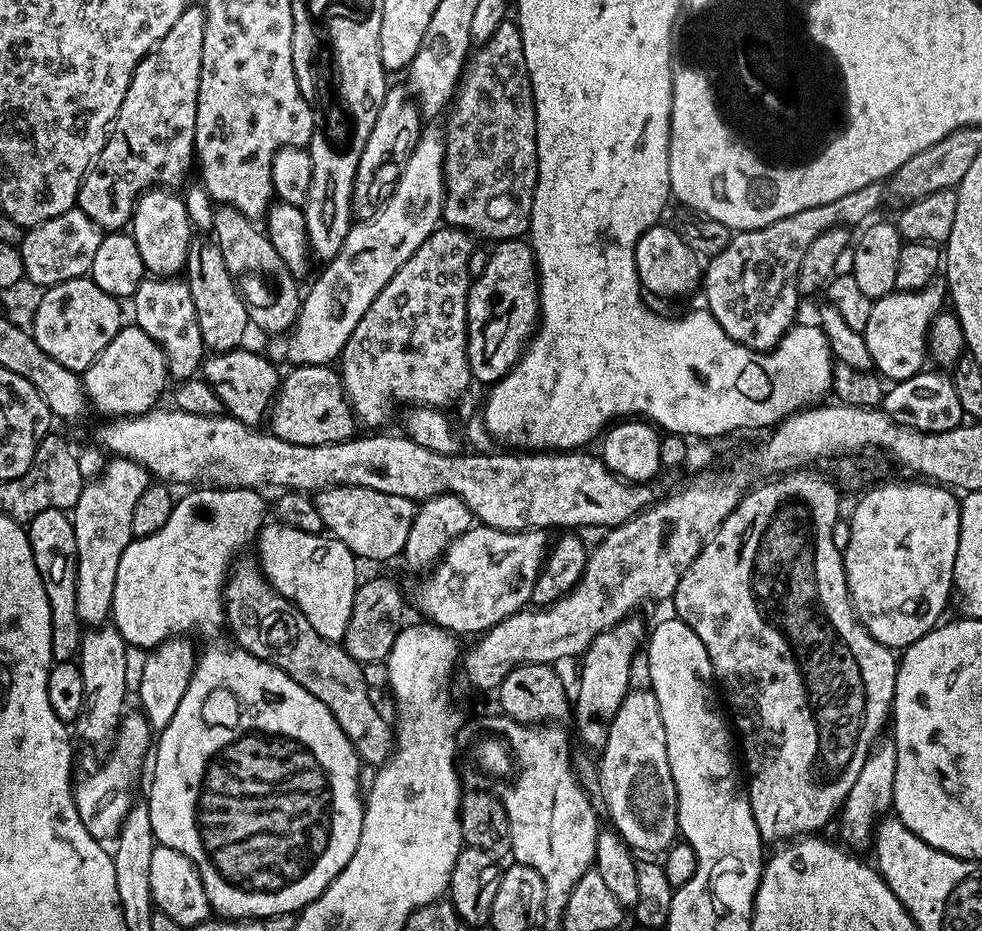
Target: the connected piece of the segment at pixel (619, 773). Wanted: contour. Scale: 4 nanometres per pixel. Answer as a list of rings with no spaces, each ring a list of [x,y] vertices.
[[[651,690],[629,691],[624,697],[614,722],[608,728],[604,751],[598,756],[598,789],[604,795],[611,827],[628,843],[628,847],[640,854],[663,854],[677,843],[678,802],[674,778],[670,774],[670,758],[666,758],[666,730],[662,727],[662,710],[658,710],[658,698]]]

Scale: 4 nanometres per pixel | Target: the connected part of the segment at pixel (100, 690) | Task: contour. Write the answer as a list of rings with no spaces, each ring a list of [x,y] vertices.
[[[111,622],[89,627],[80,637],[78,663],[82,670],[84,711],[81,712],[80,719],[75,721],[74,732],[88,744],[107,745],[113,739],[114,729],[125,715],[124,699],[130,696],[130,689],[126,686],[128,647],[129,641],[122,638],[120,631]]]

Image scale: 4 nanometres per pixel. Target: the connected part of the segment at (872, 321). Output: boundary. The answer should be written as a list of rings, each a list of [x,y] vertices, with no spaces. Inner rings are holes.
[[[937,278],[922,290],[893,291],[873,301],[863,334],[873,367],[881,377],[890,382],[905,380],[925,367],[928,331],[933,318],[943,309],[947,296],[947,283]]]

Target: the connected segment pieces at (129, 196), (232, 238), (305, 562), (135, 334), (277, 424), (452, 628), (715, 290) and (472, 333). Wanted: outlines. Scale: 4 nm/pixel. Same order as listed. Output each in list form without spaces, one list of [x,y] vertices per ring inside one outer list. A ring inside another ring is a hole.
[[[189,6],[182,10],[182,18],[166,30],[166,38],[162,38],[156,43],[152,51],[146,53],[138,62],[134,74],[130,78],[130,86],[126,90],[126,98],[122,98],[122,106],[118,110],[114,123],[107,133],[104,148],[96,155],[94,167],[84,176],[84,181],[80,184],[80,192],[76,195],[76,203],[79,208],[94,221],[101,230],[120,230],[125,227],[132,219],[132,211],[136,208],[136,199],[147,192],[149,188],[161,187],[165,190],[179,189],[179,184],[188,176],[188,170],[194,164],[194,149],[196,146],[196,115],[198,114],[198,82],[202,74],[202,37],[206,35],[206,14],[203,7]]]
[[[228,204],[217,205],[213,209],[211,231],[219,250],[222,252],[223,262],[230,271],[230,276],[234,278],[236,288],[246,306],[249,323],[256,329],[264,330],[269,335],[277,335],[289,331],[295,324],[297,314],[300,312],[300,302],[302,299],[300,289],[296,284],[297,279],[279,257],[277,250],[270,242],[267,233],[257,223],[249,219],[248,216],[229,206]]]
[[[268,522],[260,529],[254,541],[254,552],[259,559],[263,577],[272,585],[273,590],[297,607],[324,638],[343,641],[346,626],[350,622],[350,610],[354,606],[354,594],[358,583],[356,577],[358,557],[346,545],[334,534],[307,532],[295,528],[293,524]]]
[[[124,326],[114,338],[110,338],[110,344],[98,354],[98,358],[90,362],[82,379],[87,403],[92,403],[104,418],[119,418],[151,412],[161,403],[164,383],[169,383],[170,377],[168,363],[158,342],[150,338],[146,330]]]
[[[302,364],[288,371],[292,372],[283,373],[270,409],[271,435],[298,446],[320,446],[353,439],[358,421],[344,393],[339,371],[326,364]]]
[[[477,523],[464,531],[458,538],[450,542],[443,556],[436,561],[428,576],[420,584],[416,592],[416,604],[425,612],[429,621],[435,622],[441,628],[448,629],[453,634],[460,632],[476,632],[483,634],[498,622],[510,618],[510,614],[521,611],[532,600],[534,582],[548,555],[550,536],[544,530],[529,530],[526,532],[507,532]]]
[[[880,182],[867,184],[858,190],[844,192],[842,198],[827,200],[823,206],[803,208],[798,210],[798,214],[782,216],[773,224],[758,226],[749,232],[736,232],[732,241],[726,246],[726,250],[722,250],[722,254],[713,256],[707,261],[706,271],[702,276],[702,293],[704,292],[704,300],[708,303],[705,304],[706,311],[736,342],[742,342],[744,346],[750,346],[759,352],[767,352],[769,348],[775,348],[798,320],[796,307],[799,306],[802,296],[796,290],[796,275],[802,266],[806,246],[810,246],[810,242],[818,238],[818,234],[830,228],[860,223],[863,225],[865,221],[872,218],[867,216],[872,216],[879,210],[883,200],[886,200],[885,185]]]
[[[527,239],[499,241],[480,277],[468,286],[468,365],[477,385],[497,384],[520,360],[540,318],[540,274]]]

